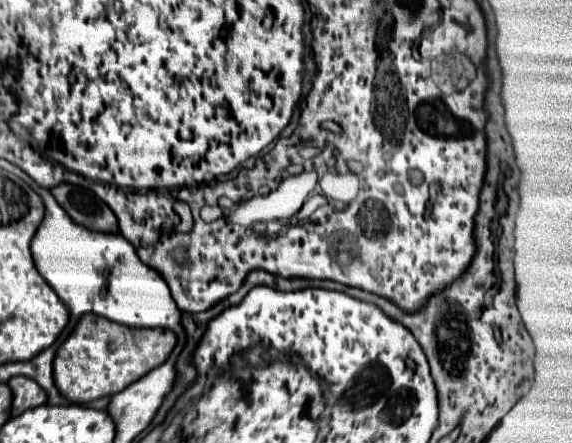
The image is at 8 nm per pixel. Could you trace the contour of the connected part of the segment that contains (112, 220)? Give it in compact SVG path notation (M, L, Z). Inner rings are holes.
M60 184L58 188L52 188L52 194L76 224L94 232L118 234L118 218L96 194L72 188L70 184Z

